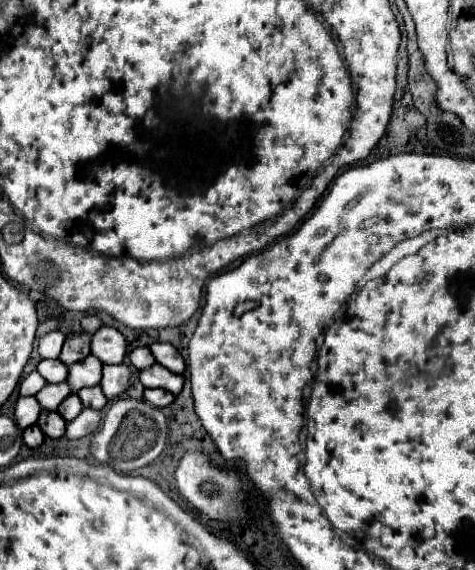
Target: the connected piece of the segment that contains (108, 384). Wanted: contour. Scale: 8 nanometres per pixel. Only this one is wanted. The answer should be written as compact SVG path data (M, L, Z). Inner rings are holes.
M127 364L103 366L103 378L101 378L99 386L109 400L121 396L131 386L131 372L129 372Z

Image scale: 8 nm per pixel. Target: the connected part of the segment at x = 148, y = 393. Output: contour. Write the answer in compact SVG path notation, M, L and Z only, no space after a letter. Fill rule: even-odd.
M155 388L155 390L145 390L145 400L157 408L163 408L163 406L169 406L173 402L173 394L163 390L163 388Z

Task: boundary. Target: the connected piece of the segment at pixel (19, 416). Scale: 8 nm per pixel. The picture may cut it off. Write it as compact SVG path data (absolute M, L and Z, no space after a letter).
M27 396L27 398L19 398L17 400L17 406L15 406L15 420L17 420L17 426L21 430L33 426L39 418L39 412L41 412L41 406L39 402L33 398L33 396Z

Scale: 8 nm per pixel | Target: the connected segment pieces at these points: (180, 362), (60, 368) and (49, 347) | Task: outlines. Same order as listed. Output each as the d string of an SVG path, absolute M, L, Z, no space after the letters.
M155 342L149 346L155 360L165 366L167 370L175 372L175 374L183 374L185 372L185 360L183 356L177 352L177 348L173 344L167 344L167 342Z
M41 360L37 364L37 372L47 382L65 382L67 380L67 366L61 360Z
M53 330L45 336L41 336L37 340L37 350L41 358L57 358L61 352L61 346L65 342L65 334L61 334L59 330Z

